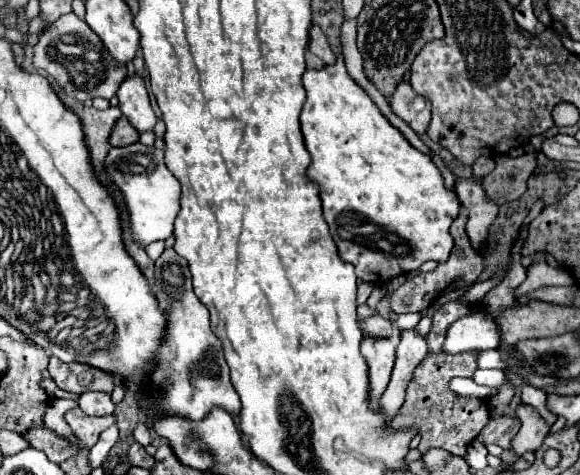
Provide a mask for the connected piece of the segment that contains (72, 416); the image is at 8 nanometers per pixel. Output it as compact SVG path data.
M69 410L65 414L65 420L67 424L71 426L73 434L81 440L81 444L85 448L91 448L97 444L97 438L99 434L111 426L115 422L115 416L101 416L101 418L95 418L95 416L87 416L83 410Z

